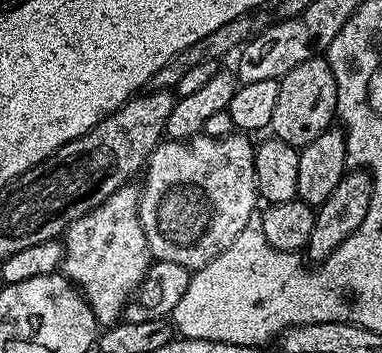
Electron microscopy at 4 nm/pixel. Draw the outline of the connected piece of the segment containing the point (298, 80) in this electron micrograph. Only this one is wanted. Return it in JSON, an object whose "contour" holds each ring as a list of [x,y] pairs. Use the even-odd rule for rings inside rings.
{"contour":[[[315,56],[304,60],[304,64],[296,64],[292,72],[288,72],[278,83],[278,95],[276,96],[276,108],[270,117],[269,133],[279,138],[288,148],[301,148],[312,144],[316,136],[331,129],[335,125],[338,113],[338,101],[336,100],[336,76],[332,76],[332,68],[325,57]]]}

